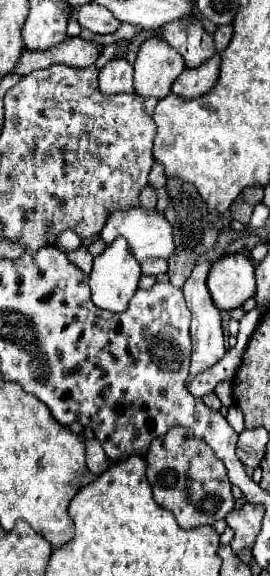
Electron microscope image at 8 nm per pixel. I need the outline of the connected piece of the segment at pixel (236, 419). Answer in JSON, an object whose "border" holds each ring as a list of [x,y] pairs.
{"border":[[[235,405],[228,408],[226,419],[230,426],[239,434],[244,430],[244,417],[242,411]]]}

